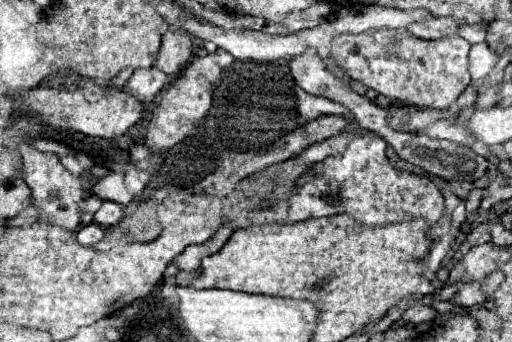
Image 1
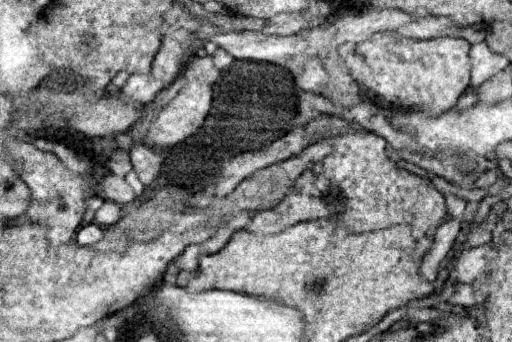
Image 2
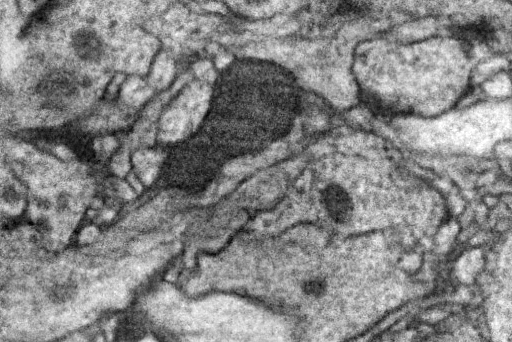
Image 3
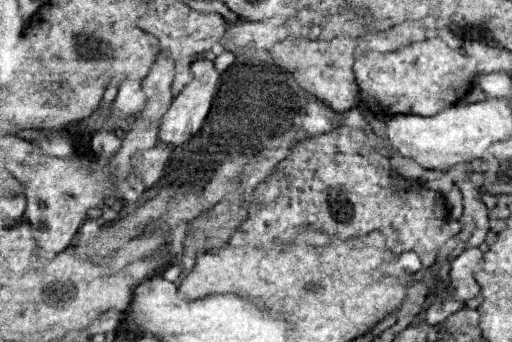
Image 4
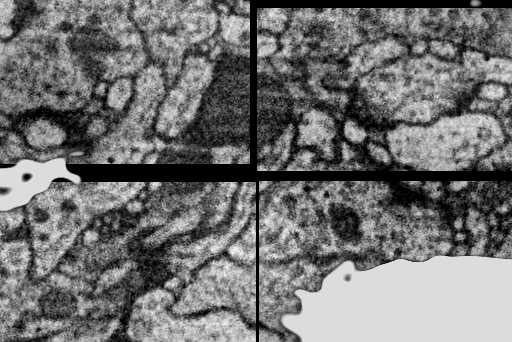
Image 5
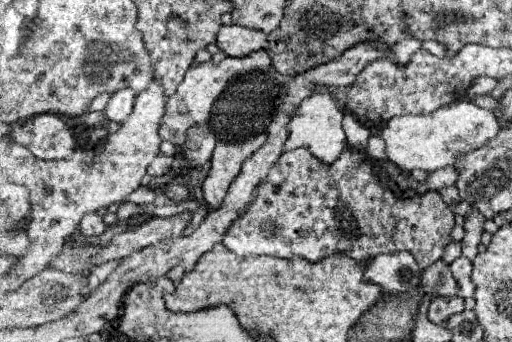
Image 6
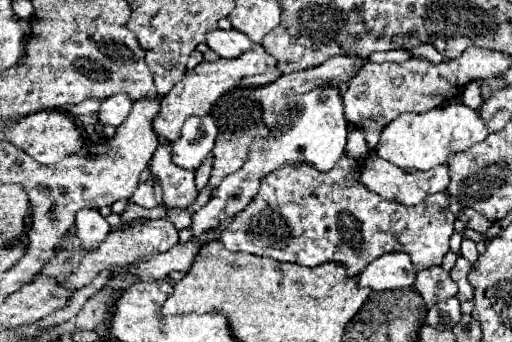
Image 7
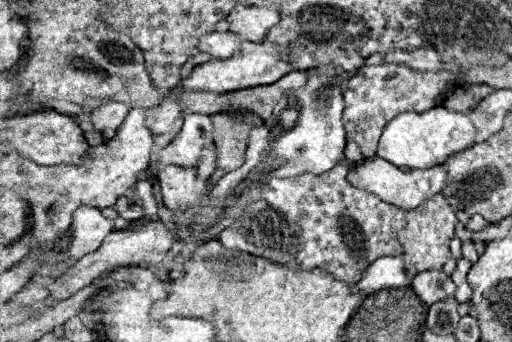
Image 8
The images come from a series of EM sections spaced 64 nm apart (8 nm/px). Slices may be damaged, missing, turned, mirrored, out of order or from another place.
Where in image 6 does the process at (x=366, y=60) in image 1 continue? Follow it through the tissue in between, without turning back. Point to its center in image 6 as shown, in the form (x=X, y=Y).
(x=383, y=90)

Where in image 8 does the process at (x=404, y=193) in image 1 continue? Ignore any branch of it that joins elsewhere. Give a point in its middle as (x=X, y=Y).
(x=309, y=223)

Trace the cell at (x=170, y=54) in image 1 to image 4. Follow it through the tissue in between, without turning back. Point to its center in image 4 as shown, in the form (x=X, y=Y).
(x=157, y=87)

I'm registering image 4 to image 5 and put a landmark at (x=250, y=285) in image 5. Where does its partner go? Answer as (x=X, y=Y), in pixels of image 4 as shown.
(x=251, y=274)

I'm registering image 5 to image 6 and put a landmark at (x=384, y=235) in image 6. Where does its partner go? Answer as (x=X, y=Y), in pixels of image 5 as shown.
(x=386, y=245)

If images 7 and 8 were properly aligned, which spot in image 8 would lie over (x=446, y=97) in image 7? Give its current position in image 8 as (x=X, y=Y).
(x=446, y=97)

